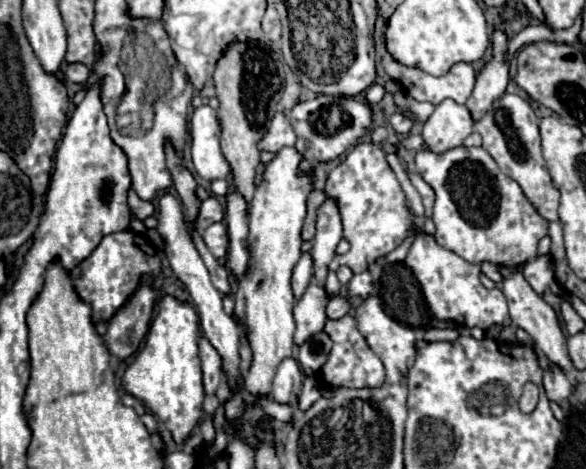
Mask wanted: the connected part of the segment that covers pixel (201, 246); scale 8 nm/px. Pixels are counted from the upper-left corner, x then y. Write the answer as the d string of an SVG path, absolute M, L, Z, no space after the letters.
M190 224L190 236L192 236L192 242L194 242L196 250L200 252L200 256L202 256L202 260L204 260L208 272L210 272L212 284L214 284L222 294L228 294L228 292L230 292L230 282L228 282L230 274L228 274L228 270L226 270L222 264L218 264L218 260L210 254L210 250L208 250L206 244L202 242L202 236L198 234L198 230L196 230L194 224Z

